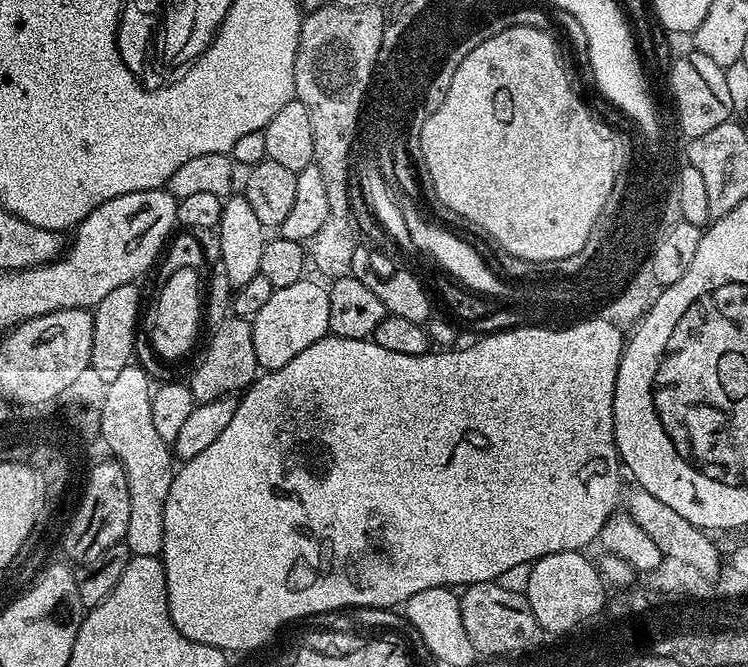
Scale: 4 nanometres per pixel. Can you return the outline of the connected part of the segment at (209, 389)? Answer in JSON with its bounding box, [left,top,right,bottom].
[190,315,258,402]

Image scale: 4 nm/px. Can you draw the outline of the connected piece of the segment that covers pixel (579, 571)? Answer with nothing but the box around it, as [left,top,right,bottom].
[526,551,606,633]

